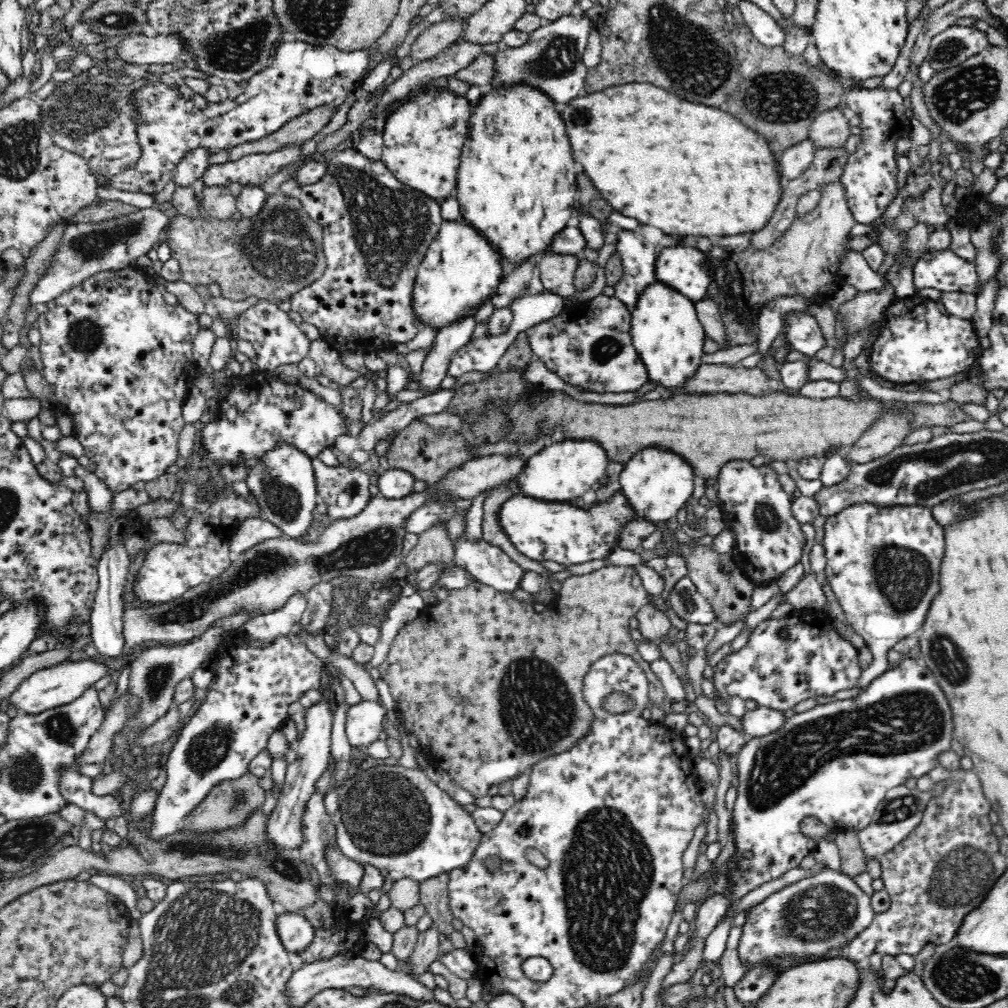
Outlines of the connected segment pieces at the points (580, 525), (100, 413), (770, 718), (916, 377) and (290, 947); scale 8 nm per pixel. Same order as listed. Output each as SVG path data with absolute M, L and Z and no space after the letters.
M616 492L608 504L594 504L588 509L518 494L509 497L498 510L498 526L518 552L536 562L553 560L564 566L603 559L616 547L620 529L636 518L621 492Z
M136 266L127 267L123 270L98 272L84 280L73 290L54 298L45 307L48 311L38 316L39 331L42 335L41 345L39 346L40 359L44 366L42 375L54 387L54 393L60 401L60 404L52 412L68 412L72 416L72 420L74 420L73 435L84 445L85 455L93 463L90 465L90 469L94 470L98 477L104 479L111 491L115 493L128 490L141 480L148 483L166 472L170 466L175 464L178 456L179 434L187 424L183 419L183 404L188 394L189 382L199 370L193 359L194 338L200 332L196 314L192 314L190 310L186 310L179 303L177 305L165 303L164 296L162 296L157 284L148 282L148 276L142 270L138 270Z
M758 707L740 718L742 733L749 738L760 738L781 730L787 722L784 712Z
M918 295L895 300L880 325L881 336L873 345L870 370L895 384L925 383L952 378L974 366L983 354L980 337L971 319L950 314L940 301Z
M284 912L278 916L278 935L282 944L290 953L304 952L316 936L316 929L312 922L300 913Z

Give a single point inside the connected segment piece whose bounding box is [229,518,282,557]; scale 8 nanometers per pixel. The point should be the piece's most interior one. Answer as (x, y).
(254, 530)

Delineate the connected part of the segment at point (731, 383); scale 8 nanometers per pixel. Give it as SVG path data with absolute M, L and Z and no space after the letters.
M704 364L696 370L696 376L686 382L686 388L678 392L664 390L666 398L676 393L746 393L750 396L770 396L778 391L779 385L772 380L764 368L746 368L742 364L732 367L718 364Z

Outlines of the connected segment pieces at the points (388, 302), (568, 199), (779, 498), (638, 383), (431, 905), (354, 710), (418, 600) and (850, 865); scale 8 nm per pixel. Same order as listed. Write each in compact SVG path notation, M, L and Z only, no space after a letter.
M348 143L341 147L328 157L328 174L314 184L304 185L300 188L299 200L302 203L304 213L308 214L308 217L312 221L322 226L323 240L322 249L326 259L326 271L323 273L322 278L317 282L314 282L311 286L308 286L296 294L292 294L289 297L291 302L291 309L294 312L301 314L303 321L310 323L316 327L321 334L321 339L327 341L333 350L344 355L350 350L362 351L362 352L376 352L381 348L388 347L390 345L398 345L404 342L410 342L416 333L420 330L420 326L417 324L417 320L411 312L411 294L414 289L414 282L416 280L418 266L420 266L424 255L429 250L429 247L433 244L433 241L438 237L442 221L442 212L440 211L440 204L432 201L430 198L402 184L395 176L390 172L390 169L383 163L382 160L376 160L372 162L369 158L362 156L359 151L354 147L353 143Z
M512 86L512 88L500 88L500 90L484 90L483 96L474 105L474 110L470 116L470 132L468 140L464 143L461 154L461 162L457 174L457 188L454 197L459 203L464 222L472 226L472 229L486 239L490 246L494 247L496 253L504 258L508 264L518 264L522 266L526 260L530 261L531 257L542 256L553 248L556 238L567 228L568 220L572 218L574 211L578 210L576 194L578 194L578 186L576 186L576 168L574 168L574 160L572 160L572 150L570 150L570 142L564 130L564 122L560 118L560 112L555 110L555 103L549 100L539 90L534 90L531 86Z
M734 459L725 462L715 476L721 507L736 533L736 548L732 550L738 570L753 584L776 581L792 566L800 564L806 548L806 532L802 523L792 515L792 498L780 484L778 472L772 468L772 460L754 466L750 459Z
M598 295L525 331L532 352L566 384L590 394L634 392L648 381L646 365L632 345L631 312L615 296Z
M445 872L438 876L423 880L420 884L420 902L426 905L426 912L431 916L436 928L444 936L454 930L454 915L449 901L450 873Z
M360 701L347 712L346 735L352 747L362 748L380 738L386 710L379 702Z
M414 593L410 596L400 596L400 598L392 604L386 611L384 621L380 627L381 636L375 646L373 657L364 664L366 671L369 668L376 668L383 661L387 650L393 638L398 634L398 631L406 626L407 622L414 620L422 609L425 609L425 604L420 593Z
M845 830L834 838L837 852L841 858L841 872L848 876L866 871L868 853L862 851L859 832Z

